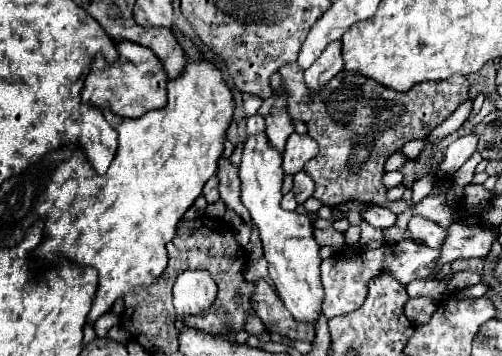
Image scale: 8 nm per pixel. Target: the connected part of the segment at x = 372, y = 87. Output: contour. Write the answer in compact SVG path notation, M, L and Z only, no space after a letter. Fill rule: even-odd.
M286 63L280 67L282 93L286 99L286 111L292 119L304 121L308 135L318 141L320 153L304 165L304 171L314 179L314 195L324 205L340 205L346 201L372 201L382 207L390 207L394 215L410 211L450 227L452 207L448 207L444 195L428 195L420 203L392 203L386 199L386 187L382 185L384 163L388 155L398 151L406 141L428 137L448 115L456 111L460 103L468 99L466 77L450 77L446 81L424 81L410 91L394 91L360 73L340 71L318 93L310 93L304 81L304 69L298 63ZM430 197L434 207L430 209Z

